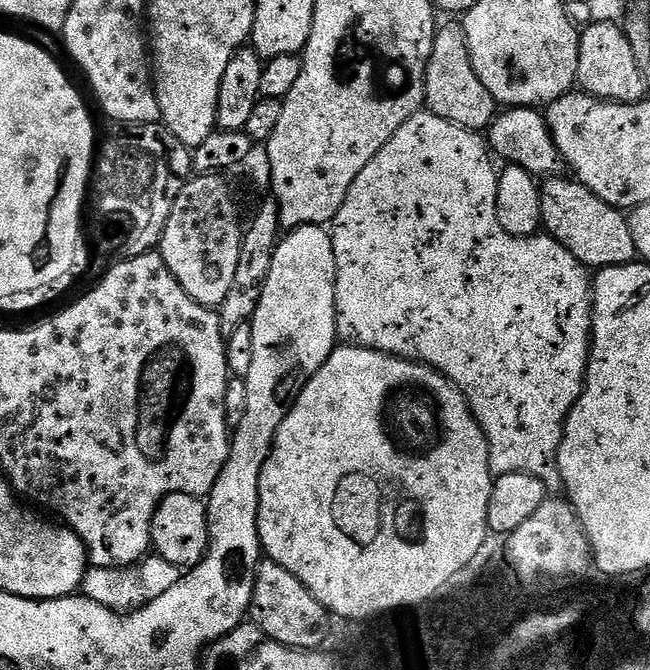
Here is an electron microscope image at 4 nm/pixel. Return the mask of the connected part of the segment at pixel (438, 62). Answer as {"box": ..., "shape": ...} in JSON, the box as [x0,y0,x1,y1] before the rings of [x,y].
{"box":[424,23,498,133],"shape":[[[441,23],[437,27],[424,75],[424,103],[427,111],[433,112],[438,118],[446,118],[446,122],[454,122],[454,126],[462,126],[471,132],[483,133],[491,129],[492,121],[498,115],[496,100],[490,90],[482,86],[482,78],[474,74],[463,23]]]}

